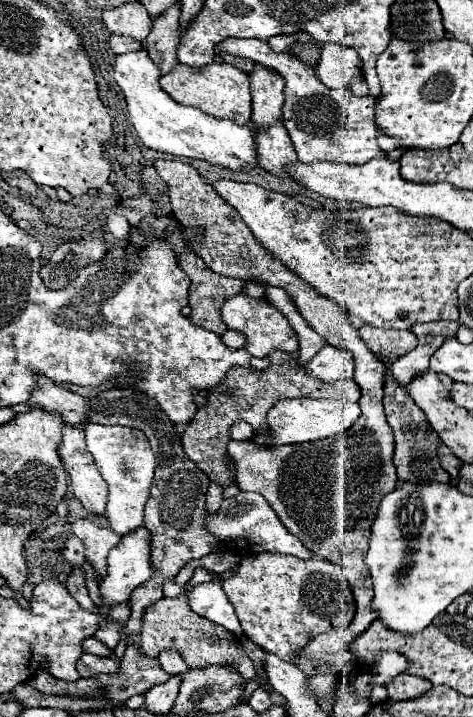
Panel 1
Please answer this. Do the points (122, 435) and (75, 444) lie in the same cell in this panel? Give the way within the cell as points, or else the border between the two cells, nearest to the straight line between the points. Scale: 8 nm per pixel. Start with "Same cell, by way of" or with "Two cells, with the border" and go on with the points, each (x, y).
Two cells, with the border (83, 426), (88, 450), (94, 457), (100, 474), (108, 483), (105, 516)

